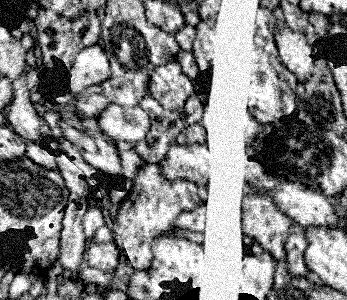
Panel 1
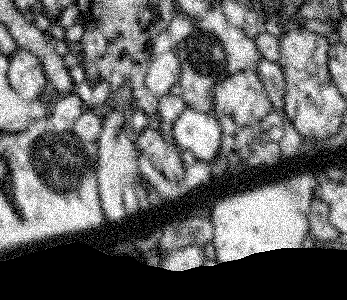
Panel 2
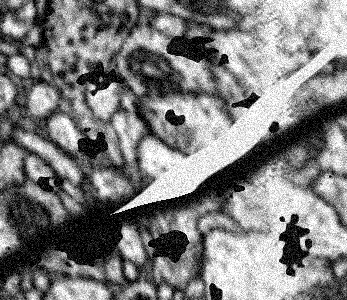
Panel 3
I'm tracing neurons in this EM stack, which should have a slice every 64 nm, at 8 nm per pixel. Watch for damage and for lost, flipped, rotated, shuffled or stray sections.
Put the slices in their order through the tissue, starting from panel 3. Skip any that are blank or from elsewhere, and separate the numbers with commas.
3, 2, 1

